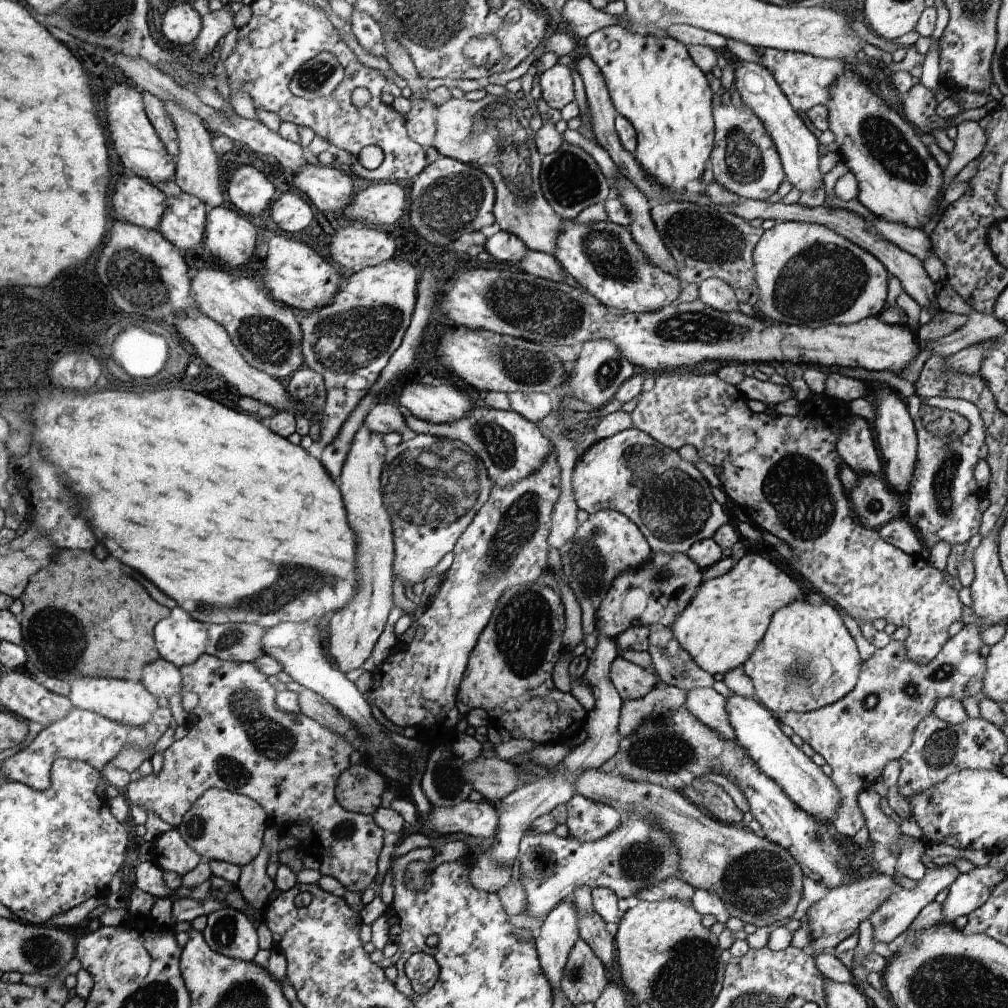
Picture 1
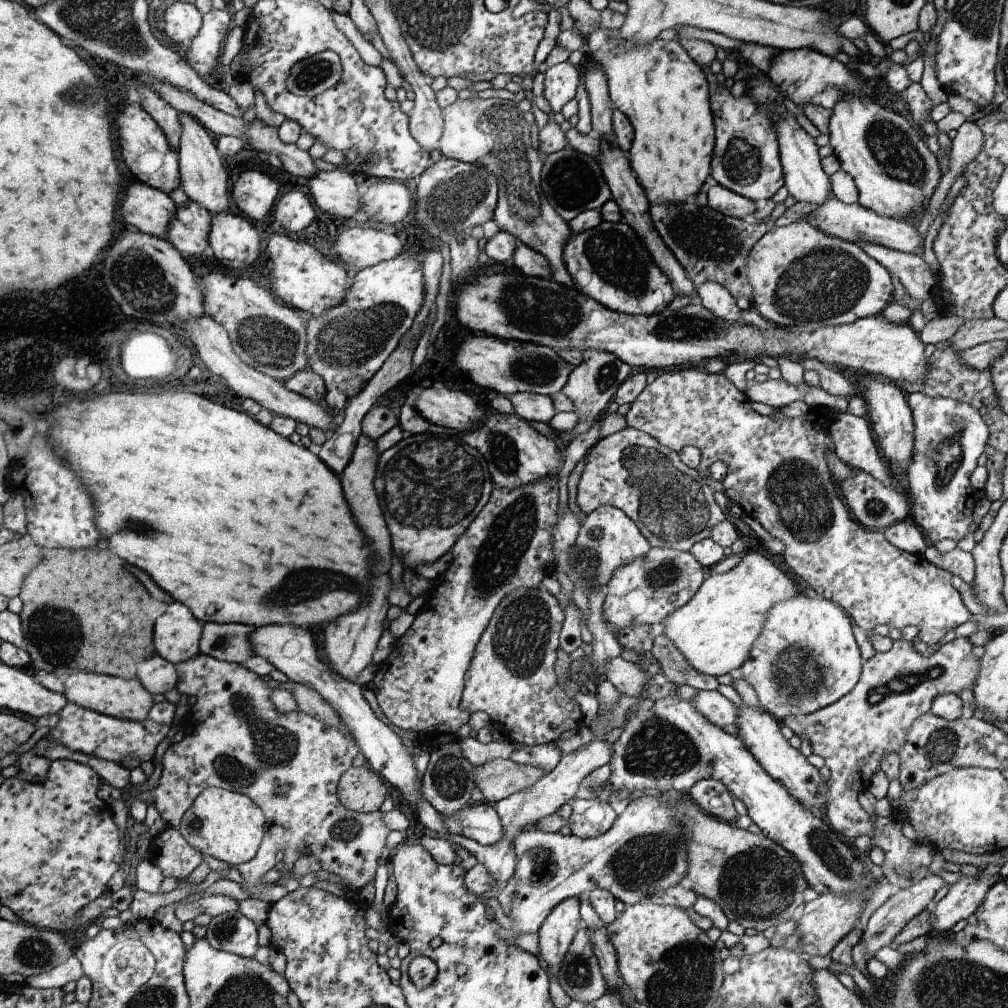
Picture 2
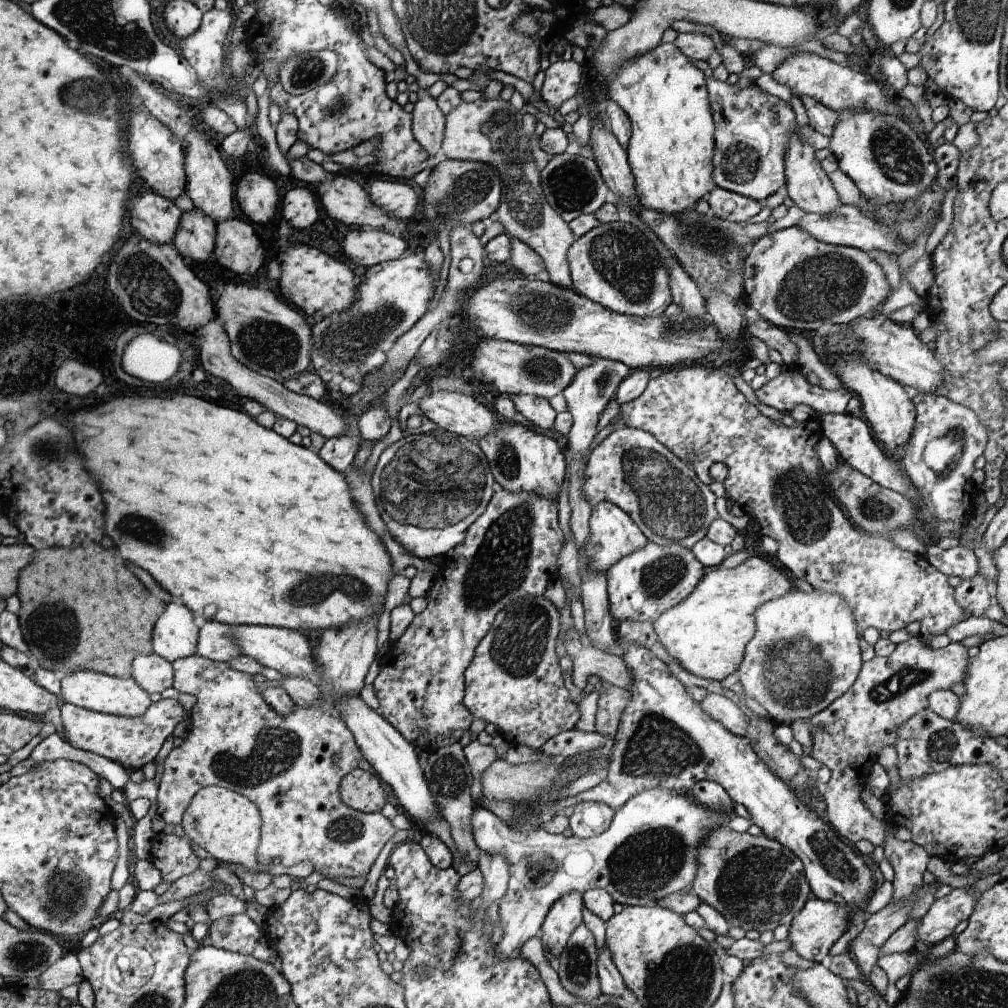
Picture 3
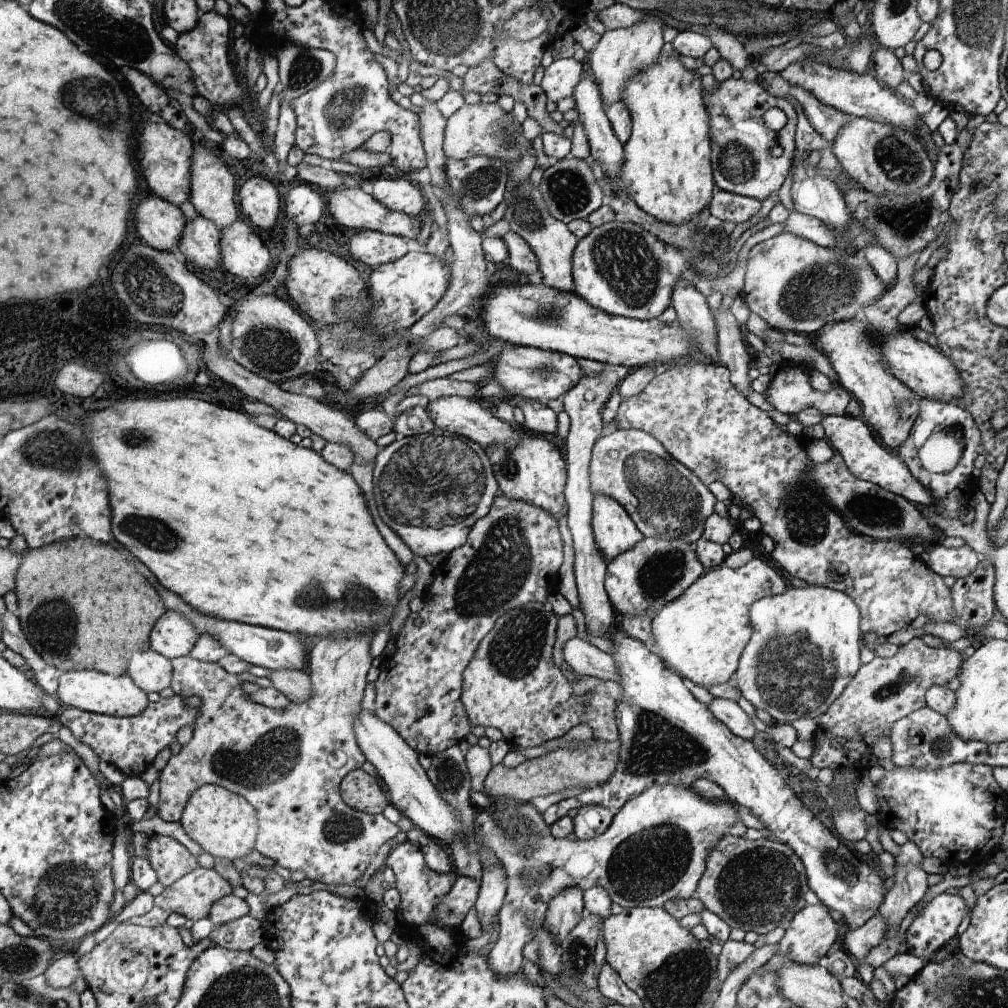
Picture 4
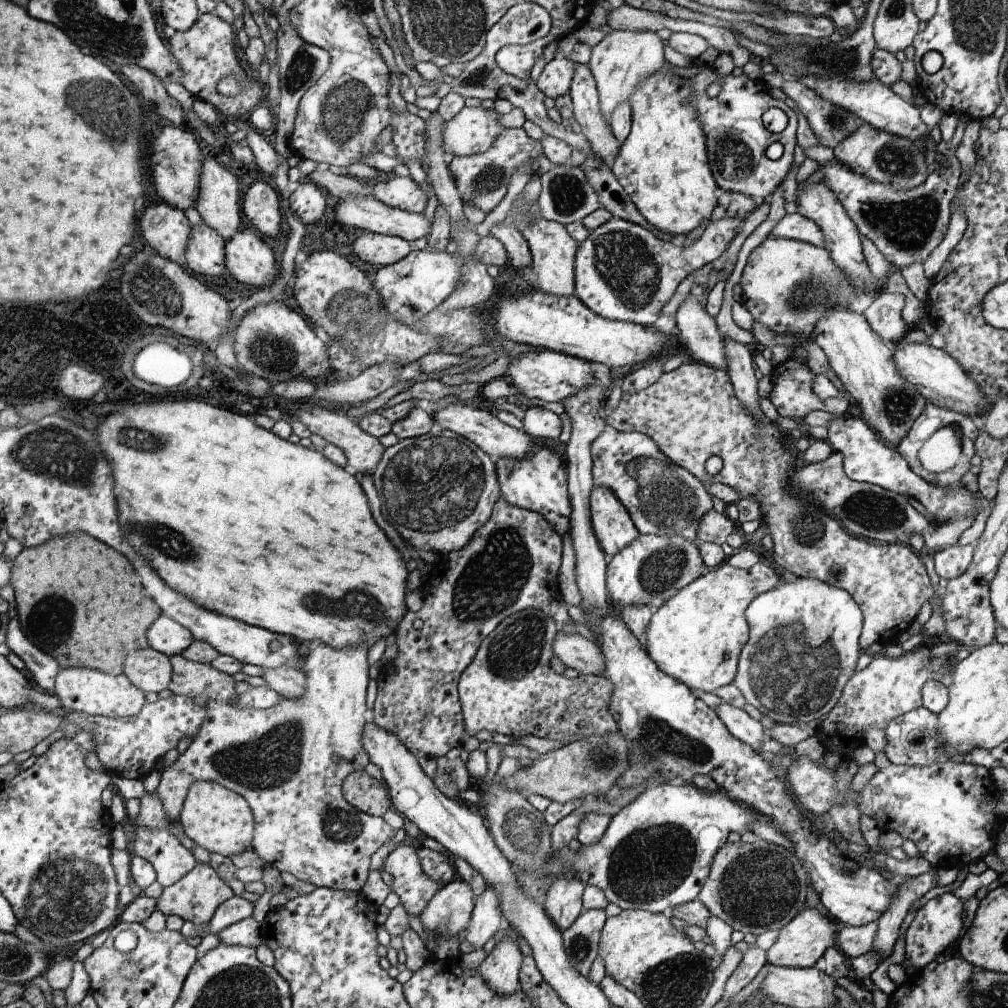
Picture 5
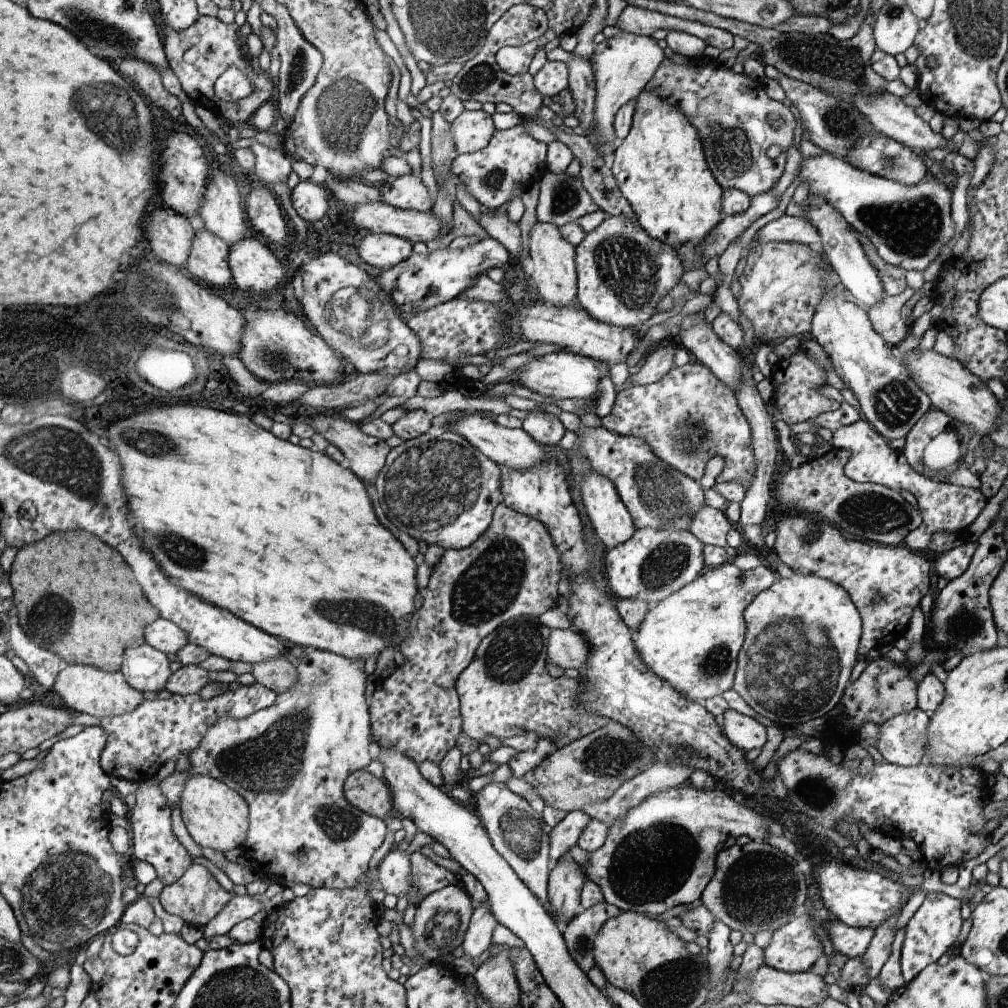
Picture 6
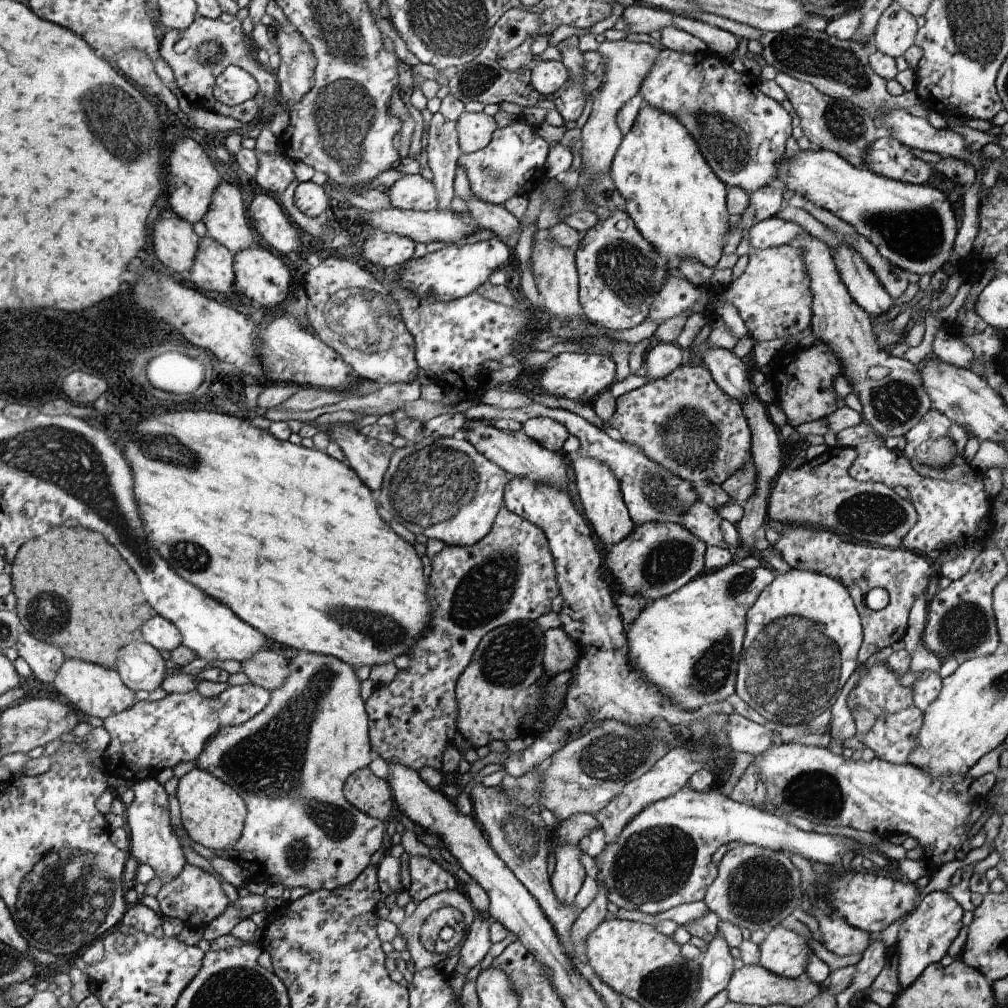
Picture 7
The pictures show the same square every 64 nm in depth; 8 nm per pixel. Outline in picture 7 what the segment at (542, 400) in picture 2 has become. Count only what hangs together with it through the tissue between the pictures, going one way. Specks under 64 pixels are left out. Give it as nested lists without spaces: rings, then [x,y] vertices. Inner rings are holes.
[[[550,417],[530,418],[523,423],[522,429],[530,438],[555,453],[562,451],[564,441],[569,435],[563,424]]]

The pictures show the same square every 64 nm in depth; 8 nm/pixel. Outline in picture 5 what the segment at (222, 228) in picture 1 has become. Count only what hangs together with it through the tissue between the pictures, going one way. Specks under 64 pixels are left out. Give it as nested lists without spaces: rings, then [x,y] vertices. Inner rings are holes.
[[[250,227],[226,241],[225,266],[238,281],[254,286],[270,285],[278,275],[272,250]]]

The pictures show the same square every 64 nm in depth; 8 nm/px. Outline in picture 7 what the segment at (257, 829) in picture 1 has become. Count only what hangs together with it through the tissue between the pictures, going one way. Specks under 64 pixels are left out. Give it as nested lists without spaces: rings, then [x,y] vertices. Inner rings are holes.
[[[195,766],[180,777],[175,796],[179,800],[181,823],[195,843],[213,850],[226,850],[234,846],[244,833],[245,821],[248,819],[245,799],[233,787],[208,771]]]

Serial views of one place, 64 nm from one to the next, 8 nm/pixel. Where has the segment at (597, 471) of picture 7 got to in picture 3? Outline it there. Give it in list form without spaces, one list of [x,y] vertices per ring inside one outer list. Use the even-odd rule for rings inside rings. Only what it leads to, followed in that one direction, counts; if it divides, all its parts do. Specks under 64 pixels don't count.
[[[602,501],[592,509],[587,543],[579,548],[576,565],[579,569],[590,568],[596,573],[604,573],[606,576],[607,570],[612,565],[615,565],[621,558],[642,550],[648,542],[641,527],[633,521],[633,518],[630,518],[629,514],[626,514],[625,510],[614,503]]]

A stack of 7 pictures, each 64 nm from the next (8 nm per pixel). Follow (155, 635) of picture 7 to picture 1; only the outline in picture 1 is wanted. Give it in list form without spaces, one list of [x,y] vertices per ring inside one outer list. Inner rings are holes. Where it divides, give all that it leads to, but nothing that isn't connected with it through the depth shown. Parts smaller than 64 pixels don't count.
[[[181,606],[171,609],[170,614],[158,621],[156,626],[157,646],[161,651],[162,659],[174,663],[174,666],[179,668],[196,662],[208,648],[208,625],[195,619]]]

